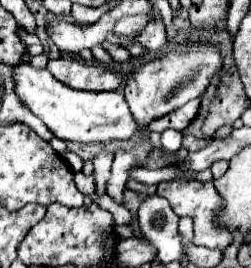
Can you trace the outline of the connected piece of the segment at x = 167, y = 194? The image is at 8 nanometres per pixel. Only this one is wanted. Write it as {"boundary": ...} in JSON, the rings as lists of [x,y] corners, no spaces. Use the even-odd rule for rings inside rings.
{"boundary":[[[198,180],[160,182],[158,194],[170,202],[172,210],[178,216],[190,216],[194,220],[194,240],[192,240],[194,244],[200,244],[206,248],[218,248],[218,250],[224,250],[230,246],[232,234],[226,228],[216,226],[216,212],[222,208],[222,196],[218,194],[218,190],[214,188],[212,182],[198,182]]]}

